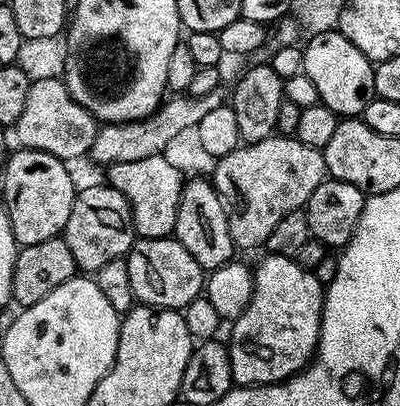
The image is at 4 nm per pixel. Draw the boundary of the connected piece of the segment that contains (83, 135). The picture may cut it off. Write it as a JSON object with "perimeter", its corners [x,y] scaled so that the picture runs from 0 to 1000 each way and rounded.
{"perimeter":[[[153,187],[78,197],[70,254],[60,254],[60,273],[40,310],[43,355],[58,367],[120,372],[120,382],[140,382],[155,397],[185,401],[193,387],[213,389],[223,379],[248,315],[248,300],[235,296],[233,283],[200,264],[190,244],[180,244]]]}

